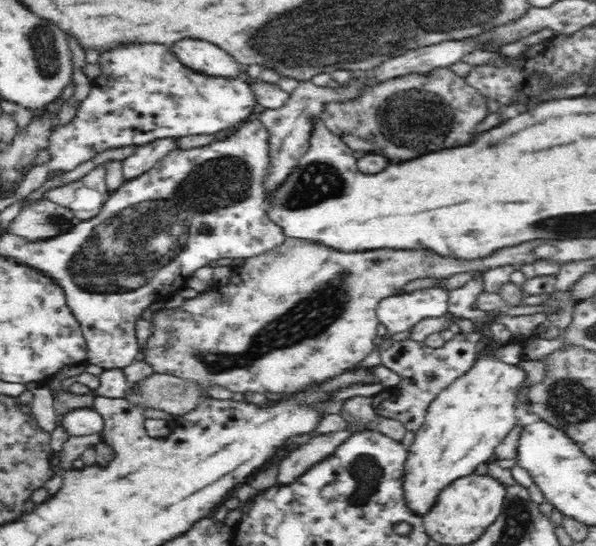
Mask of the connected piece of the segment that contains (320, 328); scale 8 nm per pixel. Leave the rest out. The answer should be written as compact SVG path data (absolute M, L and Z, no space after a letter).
M288 237L286 241L269 250L269 252L261 253L259 256L245 259L241 266L232 266L233 274L227 286L219 286L217 290L211 292L202 292L194 298L185 299L181 306L173 309L160 309L154 312L151 318L152 334L147 341L147 348L143 348L141 353L145 355L145 362L149 362L155 373L160 376L164 374L171 374L178 378L185 378L186 380L195 380L201 387L206 397L207 390L211 386L221 386L227 388L231 392L288 392L296 393L309 385L320 383L321 381L329 380L333 376L339 376L343 372L355 367L365 356L368 356L375 347L375 338L377 338L377 326L380 320L377 317L376 308L381 299L386 296L391 296L397 290L403 289L403 286L415 278L447 278L459 272L485 272L491 268L499 266L509 266L509 264L533 264L539 260L539 256L535 254L535 248L541 246L543 240L535 240L535 242L527 242L515 248L505 248L501 252L495 252L493 256L489 256L487 260L475 260L473 263L455 262L455 260L445 260L445 258L437 258L433 254L427 252L393 252L393 250L385 250L385 252L341 252L335 248L327 246L321 242L312 241L309 239L298 239L295 237Z

